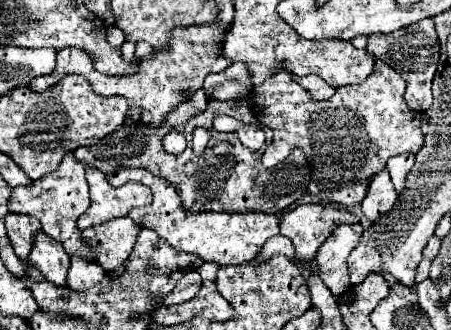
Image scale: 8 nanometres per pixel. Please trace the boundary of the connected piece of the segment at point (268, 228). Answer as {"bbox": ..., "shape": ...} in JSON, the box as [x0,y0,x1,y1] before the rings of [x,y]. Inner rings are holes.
{"bbox":[106,168,279,266],"shape":[[[122,168],[116,174],[106,176],[109,183],[114,187],[120,187],[126,182],[140,182],[144,186],[150,186],[154,194],[154,202],[150,206],[132,210],[128,216],[142,228],[156,230],[172,248],[190,252],[200,256],[204,262],[214,262],[220,266],[226,264],[244,264],[258,256],[260,248],[273,236],[279,234],[278,216],[262,214],[262,212],[248,212],[248,214],[224,214],[224,212],[202,212],[192,214],[186,212],[182,206],[182,200],[164,178],[156,178],[148,170],[142,168]]]}

